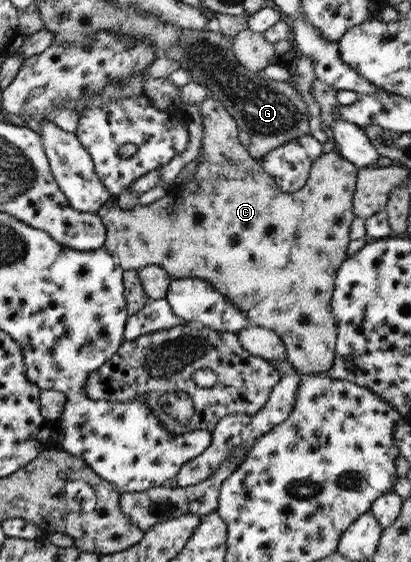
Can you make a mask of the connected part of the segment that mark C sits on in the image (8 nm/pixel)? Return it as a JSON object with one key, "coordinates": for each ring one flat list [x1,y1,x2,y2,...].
{"coordinates":[[208,96,207,100,199,103,201,113,204,115,204,134,203,143,201,143,201,152,199,152,198,170,190,182,185,186,179,186,171,193,159,200,153,201,149,205,137,204,131,209,124,210,119,204,117,198,110,199,104,203,96,214,103,220,106,229,106,238,104,248,118,260,118,264,124,270,140,270,145,266,162,267,172,279,181,278,199,278,204,279,213,287,216,287,226,299,228,299,235,307,238,307,249,321,253,322,253,326,267,328,275,332,284,341,287,351,288,361,294,368,303,375,321,374,333,367,334,353,336,349,337,326,336,319,332,314,332,295,334,292,335,275,339,266,344,262,347,256,347,245,351,240,350,225,356,218,353,213,352,199,356,188,356,179,358,167,347,161,337,151,321,154,313,161,311,169,309,169,309,177,307,183,293,193,287,193,280,190,276,181,269,175,262,166,261,160,251,157,248,149,245,149,237,138,240,130,237,127,235,119,226,110,226,107,217,99]]}

